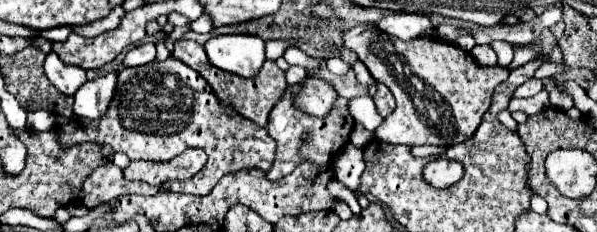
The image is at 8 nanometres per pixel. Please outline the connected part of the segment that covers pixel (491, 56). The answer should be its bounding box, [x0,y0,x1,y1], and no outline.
[470,46,496,66]

